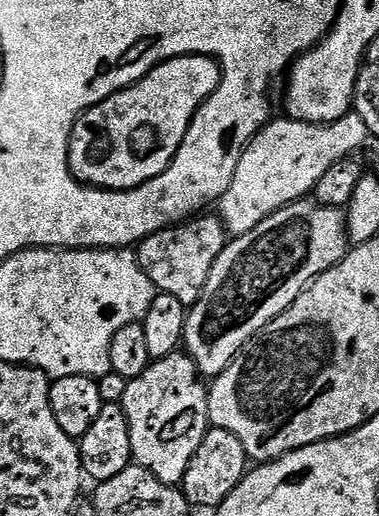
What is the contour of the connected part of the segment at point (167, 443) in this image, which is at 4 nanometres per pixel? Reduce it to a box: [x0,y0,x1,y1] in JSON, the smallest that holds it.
[121,353,209,484]

